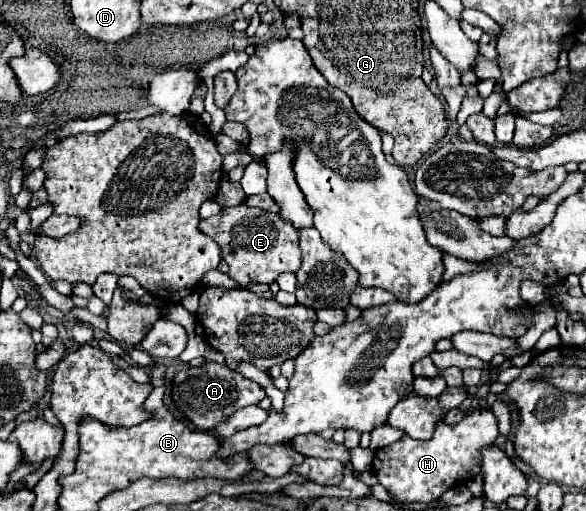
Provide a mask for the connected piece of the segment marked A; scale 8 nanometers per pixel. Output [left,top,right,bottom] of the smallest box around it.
[172,362,266,430]

